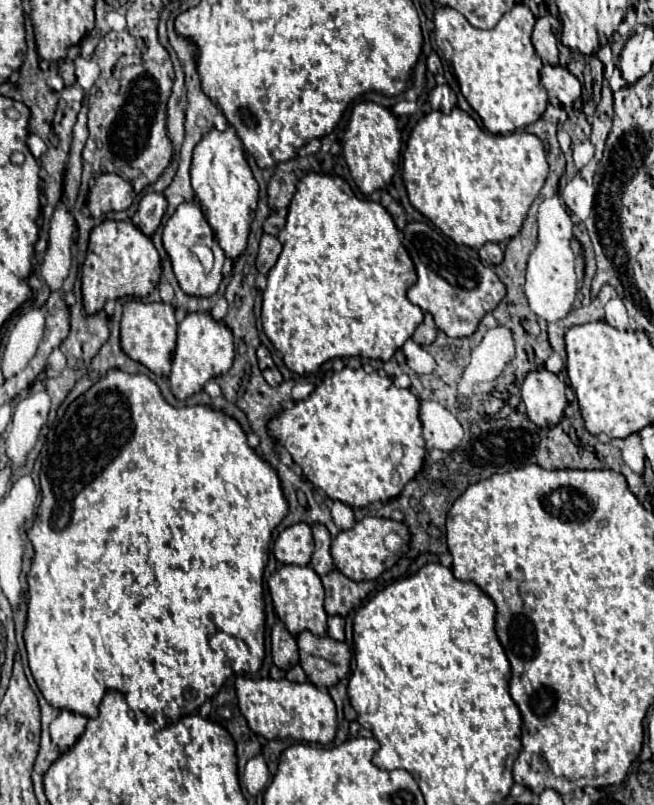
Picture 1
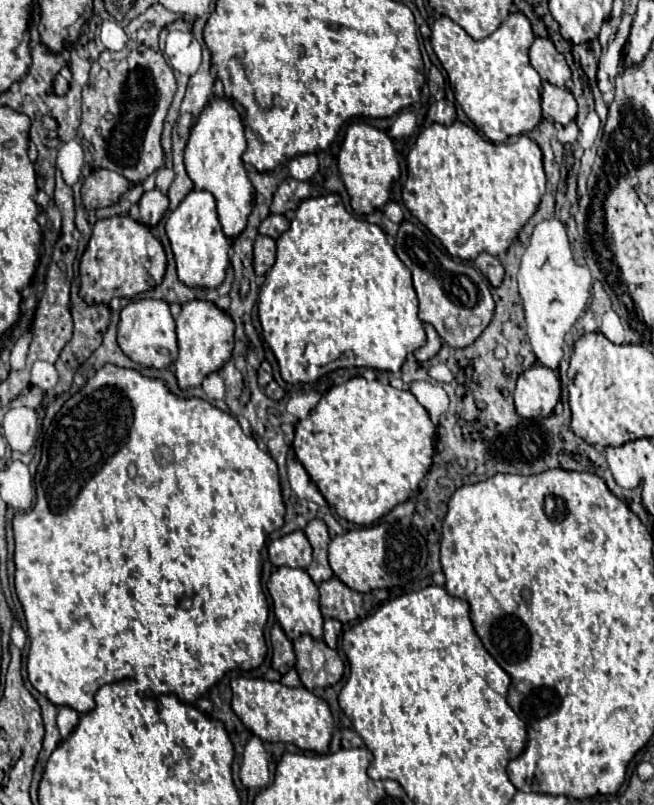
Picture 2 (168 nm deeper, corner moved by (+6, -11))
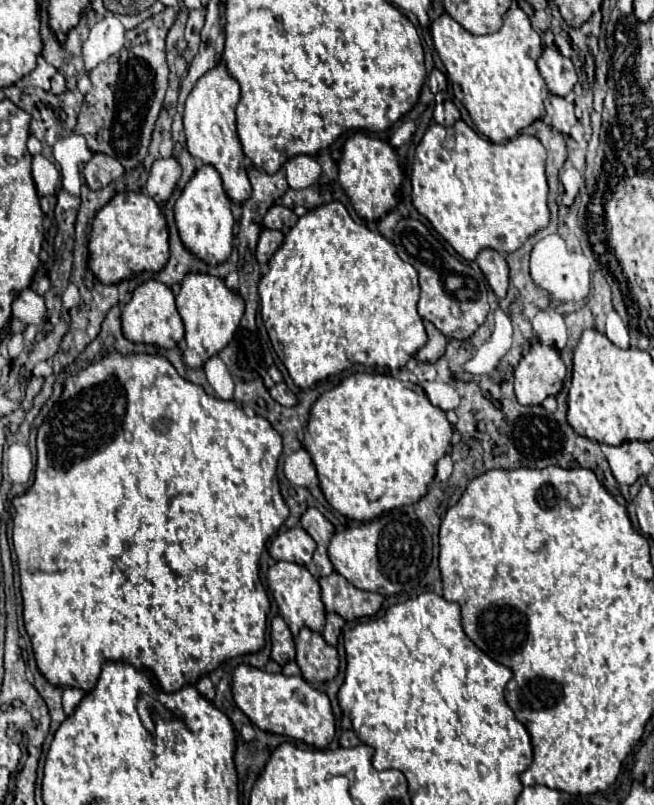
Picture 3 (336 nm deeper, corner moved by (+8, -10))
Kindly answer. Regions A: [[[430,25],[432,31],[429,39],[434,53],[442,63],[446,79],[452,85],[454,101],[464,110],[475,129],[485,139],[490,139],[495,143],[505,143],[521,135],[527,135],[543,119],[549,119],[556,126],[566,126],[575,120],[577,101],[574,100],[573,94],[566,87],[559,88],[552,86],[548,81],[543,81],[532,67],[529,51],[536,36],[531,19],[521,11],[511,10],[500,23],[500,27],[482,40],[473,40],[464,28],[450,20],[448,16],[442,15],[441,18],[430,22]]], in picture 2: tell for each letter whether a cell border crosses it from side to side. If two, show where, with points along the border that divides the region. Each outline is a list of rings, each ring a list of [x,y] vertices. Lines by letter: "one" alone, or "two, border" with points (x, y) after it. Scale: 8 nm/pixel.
A: two, border (543, 81), (540, 88), (540, 106), (543, 118)

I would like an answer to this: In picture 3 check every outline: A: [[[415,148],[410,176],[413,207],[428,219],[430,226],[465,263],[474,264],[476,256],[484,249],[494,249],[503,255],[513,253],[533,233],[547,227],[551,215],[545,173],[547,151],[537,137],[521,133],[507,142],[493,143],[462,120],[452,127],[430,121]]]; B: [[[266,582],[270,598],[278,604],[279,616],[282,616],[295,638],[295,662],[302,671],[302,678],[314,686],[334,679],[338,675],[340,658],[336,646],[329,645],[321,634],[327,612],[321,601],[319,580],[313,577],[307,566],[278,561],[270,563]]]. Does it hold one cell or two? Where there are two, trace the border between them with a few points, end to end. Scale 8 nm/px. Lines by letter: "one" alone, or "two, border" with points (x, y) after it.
A: one
B: two, border (320, 633), (304, 626), (295, 637)

